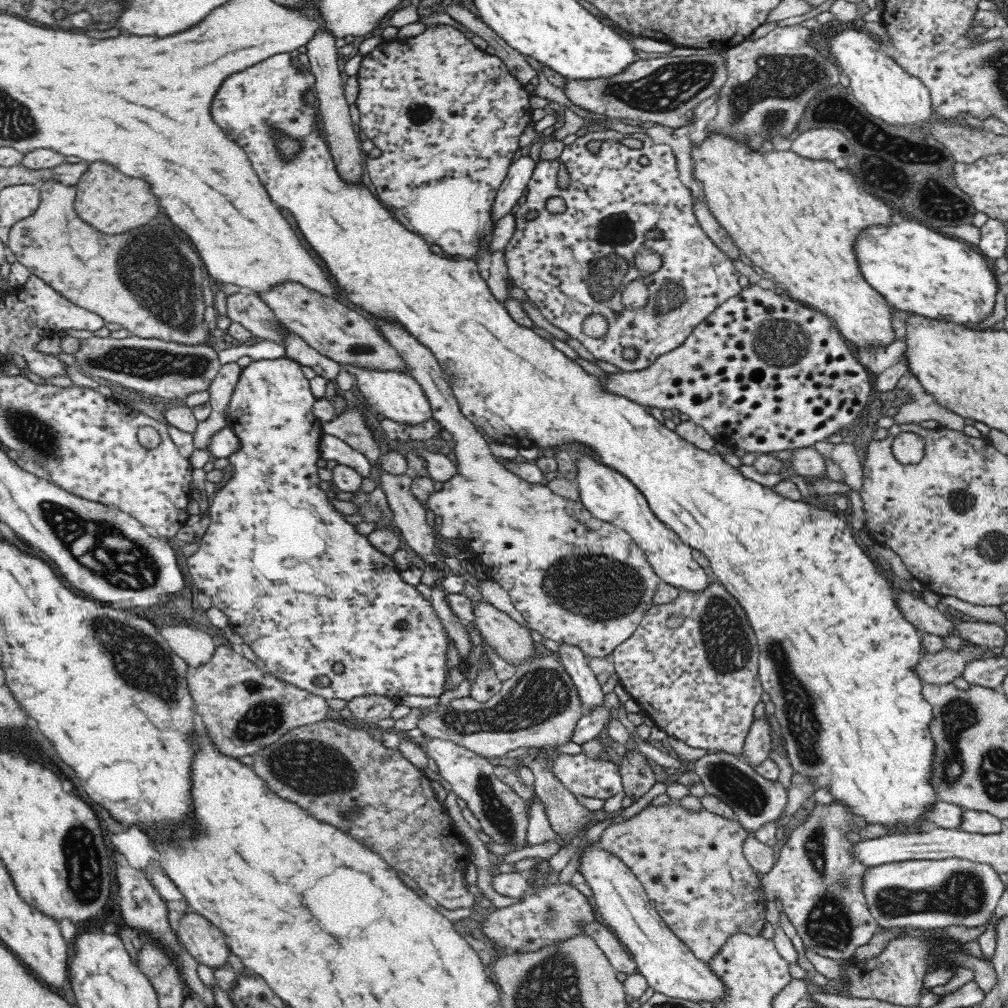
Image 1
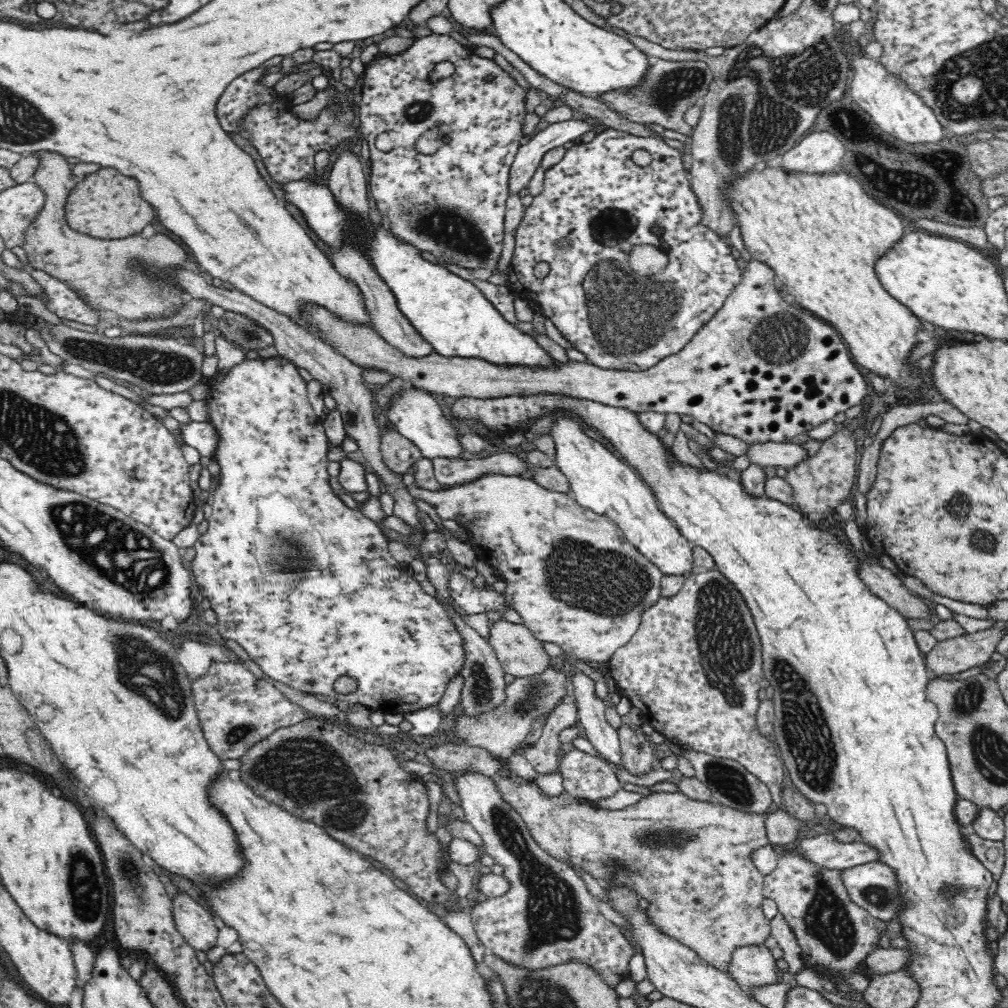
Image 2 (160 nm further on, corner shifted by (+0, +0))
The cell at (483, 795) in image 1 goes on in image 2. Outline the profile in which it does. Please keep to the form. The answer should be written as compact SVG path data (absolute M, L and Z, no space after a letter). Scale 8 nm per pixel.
M464 773L458 775L455 785L461 798L464 819L482 837L484 854L491 856L493 862L502 867L501 875L508 881L508 890L502 896L488 897L484 902L470 908L469 913L476 934L485 944L487 952L492 952L498 959L515 968L531 972L579 962L592 968L611 990L616 991L622 980L631 978L630 960L638 951L627 931L600 913L598 900L588 890L587 882L572 866L551 857L539 847L522 817L500 797L490 777L478 773Z

